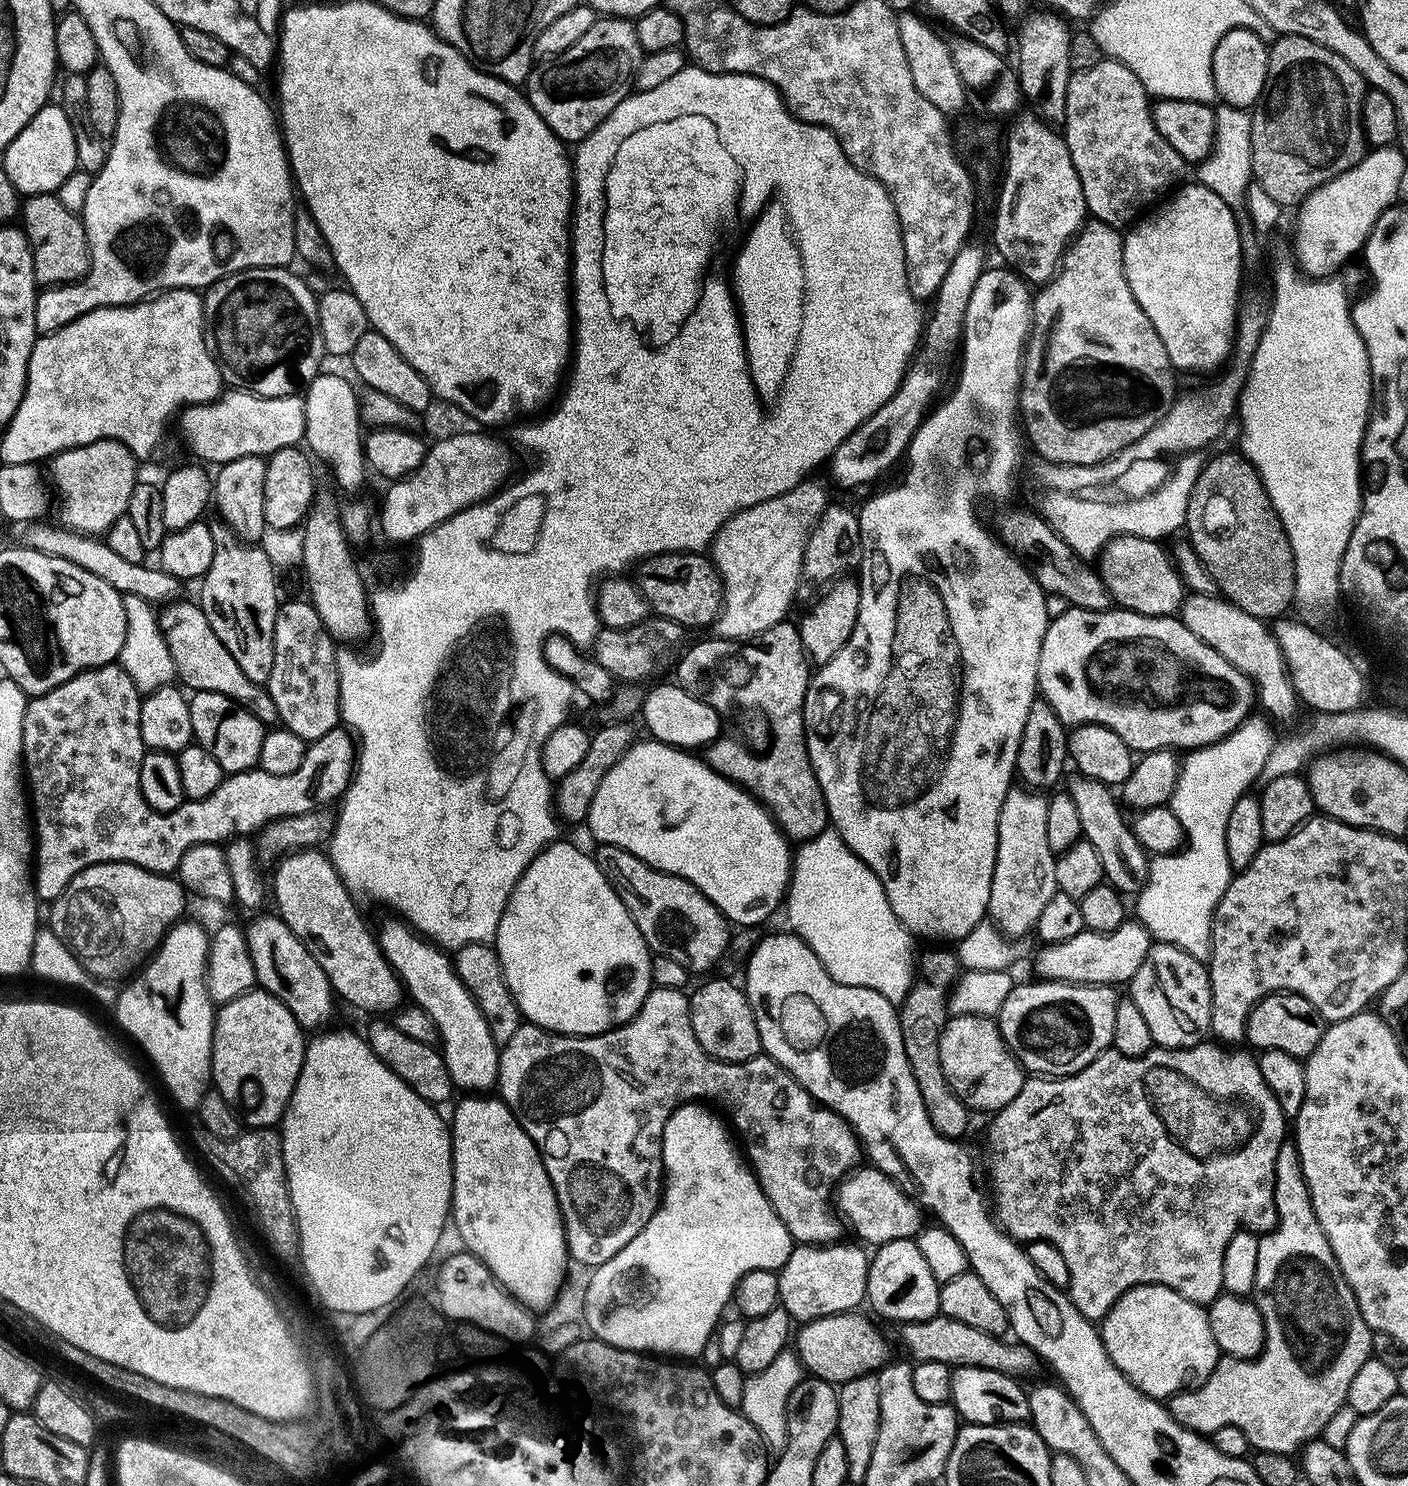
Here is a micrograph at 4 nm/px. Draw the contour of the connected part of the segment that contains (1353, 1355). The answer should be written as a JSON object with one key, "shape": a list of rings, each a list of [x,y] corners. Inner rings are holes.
{"shape":[[[1285,1142],[1282,1146],[1282,1150],[1278,1154],[1274,1198],[1276,1200],[1276,1213],[1278,1214],[1280,1222],[1276,1225],[1276,1229],[1273,1232],[1260,1236],[1258,1278],[1256,1279],[1256,1291],[1254,1293],[1255,1299],[1260,1306],[1260,1312],[1264,1316],[1264,1325],[1268,1331],[1268,1341],[1264,1347],[1264,1353],[1262,1353],[1257,1360],[1239,1360],[1233,1356],[1224,1356],[1218,1362],[1214,1374],[1210,1374],[1210,1378],[1205,1384],[1200,1385],[1200,1387],[1195,1390],[1182,1392],[1179,1396],[1172,1397],[1170,1401],[1170,1411],[1172,1417],[1174,1417],[1181,1426],[1189,1428],[1192,1432],[1198,1432],[1205,1438],[1210,1438],[1215,1432],[1222,1430],[1222,1426],[1238,1426],[1238,1430],[1242,1430],[1242,1434],[1246,1434],[1246,1438],[1257,1453],[1273,1452],[1274,1454],[1295,1457],[1297,1453],[1305,1449],[1309,1443],[1312,1441],[1319,1441],[1321,1437],[1323,1437],[1324,1431],[1334,1416],[1339,1414],[1347,1405],[1350,1385],[1354,1382],[1354,1377],[1357,1376],[1358,1370],[1362,1370],[1362,1366],[1366,1366],[1368,1360],[1373,1359],[1372,1338],[1374,1333],[1372,1329],[1368,1327],[1367,1322],[1362,1318],[1362,1310],[1358,1306],[1354,1290],[1349,1286],[1346,1282],[1346,1278],[1342,1274],[1338,1258],[1334,1254],[1334,1250],[1330,1246],[1330,1242],[1326,1238],[1326,1234],[1318,1222],[1318,1214],[1314,1214],[1310,1186],[1302,1174],[1302,1162],[1300,1161],[1300,1155],[1298,1154],[1295,1143]]]}

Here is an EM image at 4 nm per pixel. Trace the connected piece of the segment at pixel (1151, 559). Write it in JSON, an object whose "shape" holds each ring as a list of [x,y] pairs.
{"shape":[[[1121,536],[1109,543],[1100,560],[1102,570],[1100,577],[1104,587],[1108,589],[1113,601],[1125,611],[1142,614],[1146,617],[1175,617],[1186,599],[1186,587],[1183,575],[1174,568],[1167,554],[1160,549],[1157,541],[1146,540],[1134,536]]]}

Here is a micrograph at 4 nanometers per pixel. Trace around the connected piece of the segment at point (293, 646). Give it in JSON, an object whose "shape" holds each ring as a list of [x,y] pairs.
{"shape":[[[307,599],[281,603],[274,638],[274,674],[267,690],[278,706],[280,724],[305,742],[326,738],[341,727],[340,673],[337,641],[325,628],[318,610]]]}

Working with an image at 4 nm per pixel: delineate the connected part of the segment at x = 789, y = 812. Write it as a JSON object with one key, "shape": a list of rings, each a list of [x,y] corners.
{"shape":[[[785,622],[767,633],[766,638],[759,642],[745,643],[744,646],[741,652],[736,652],[737,645],[731,639],[704,640],[701,644],[694,645],[684,656],[684,668],[688,671],[688,691],[706,698],[720,717],[733,724],[732,736],[721,735],[707,749],[706,763],[720,776],[740,785],[745,792],[751,792],[776,817],[776,823],[789,841],[813,840],[829,831],[830,817],[822,786],[810,762],[808,738],[804,735],[804,696],[810,689],[810,661],[804,655],[799,627],[795,623]]]}

